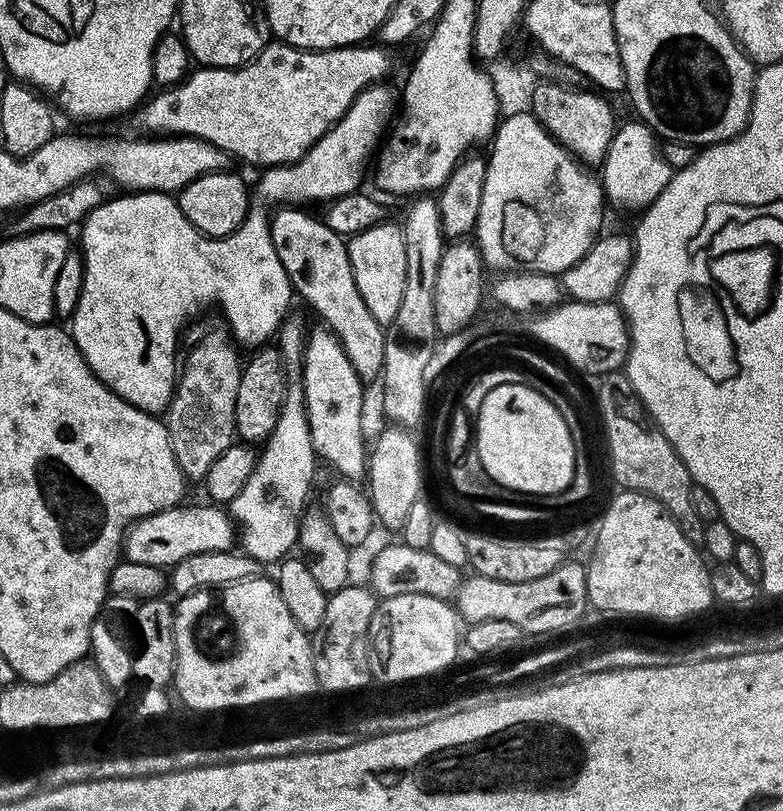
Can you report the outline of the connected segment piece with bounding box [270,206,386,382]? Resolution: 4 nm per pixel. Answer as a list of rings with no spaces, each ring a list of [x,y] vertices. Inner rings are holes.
[[[280,206],[271,213],[270,234],[274,242],[274,250],[290,278],[295,295],[300,296],[321,316],[329,332],[335,334],[342,350],[346,350],[346,358],[350,358],[350,366],[360,375],[360,379],[371,382],[379,377],[384,370],[384,334],[385,325],[370,314],[366,302],[362,302],[362,294],[358,294],[358,282],[354,282],[354,270],[350,266],[348,240],[339,236],[330,226],[324,224],[319,215],[311,216],[300,206]]]

